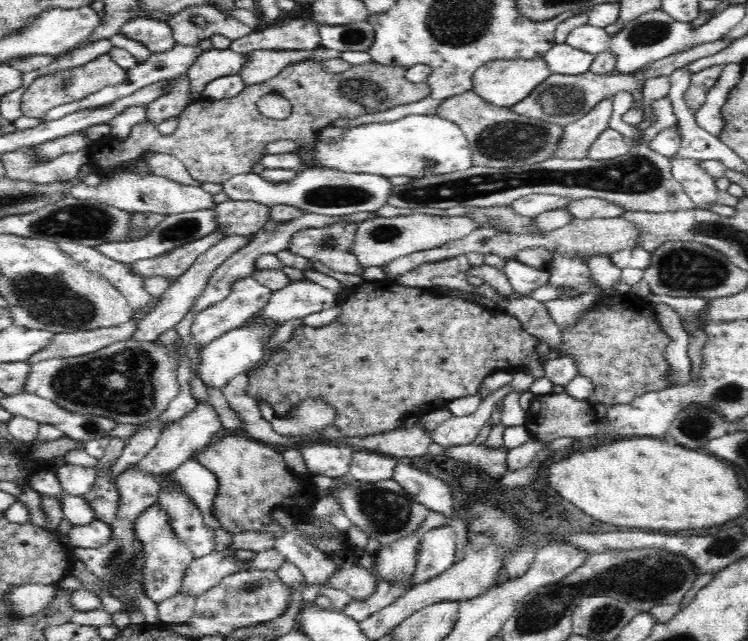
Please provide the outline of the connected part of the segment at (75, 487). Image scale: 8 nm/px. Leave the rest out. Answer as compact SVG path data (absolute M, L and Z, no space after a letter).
M60 464L57 477L59 484L68 492L68 494L78 496L85 495L89 490L94 488L96 482L96 473L98 469L95 467L77 466L76 464Z

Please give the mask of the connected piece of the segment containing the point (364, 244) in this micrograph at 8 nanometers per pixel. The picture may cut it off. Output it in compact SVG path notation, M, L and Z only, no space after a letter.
M418 211L394 217L378 217L359 224L353 245L354 255L362 269L386 266L400 256L408 256L420 250L438 248L451 241L461 240L478 228L468 216L429 216Z

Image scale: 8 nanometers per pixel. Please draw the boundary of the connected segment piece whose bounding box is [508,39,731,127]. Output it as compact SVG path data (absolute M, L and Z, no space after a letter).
M720 39L714 42L698 44L698 46L690 48L690 50L654 61L652 64L646 65L639 71L630 74L617 72L617 70L610 72L610 74L594 74L590 70L584 72L584 74L577 75L552 74L542 84L536 86L533 92L528 94L528 98L522 99L522 102L518 102L514 106L508 106L508 109L531 119L538 119L565 127L567 124L586 116L601 100L604 100L606 97L614 98L620 91L628 91L634 94L634 98L638 98L638 104L640 104L640 88L643 88L646 80L660 76L669 76L676 70L684 68L686 64L692 64L698 58L704 58L704 56L710 56L720 52L720 50L724 50L728 44L731 44L730 39L725 41Z

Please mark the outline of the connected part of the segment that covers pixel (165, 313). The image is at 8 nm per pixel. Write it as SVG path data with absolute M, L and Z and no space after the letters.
M250 235L225 236L221 242L212 246L204 255L201 255L178 280L171 282L168 290L158 298L158 304L148 312L147 316L138 324L132 340L136 342L154 342L168 330L176 326L193 306L196 298L200 296L204 287L208 284L212 273L220 267L231 255L234 255L241 247L245 248L249 243Z

